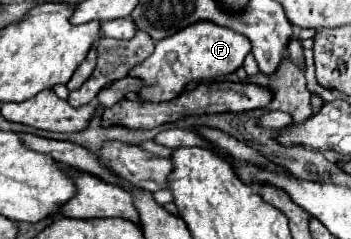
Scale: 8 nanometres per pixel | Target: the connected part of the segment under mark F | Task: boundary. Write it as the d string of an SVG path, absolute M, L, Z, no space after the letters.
M195 21L187 29L179 29L177 33L161 39L155 45L155 51L151 57L147 57L143 63L135 65L129 75L139 77L145 81L145 87L139 91L139 95L149 103L169 101L177 97L185 85L197 81L213 81L217 77L223 77L237 67L243 65L245 55L251 51L251 41L235 33L233 29L215 25L211 21Z

